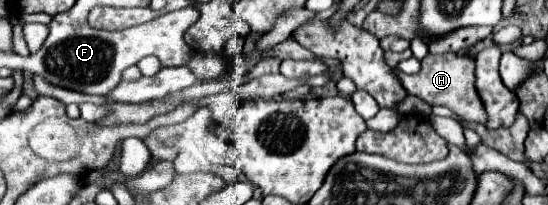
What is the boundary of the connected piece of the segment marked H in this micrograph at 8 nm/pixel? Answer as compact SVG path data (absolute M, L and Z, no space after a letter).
M454 52L448 54L428 54L422 60L422 68L418 74L402 74L400 72L400 80L404 84L404 88L408 90L408 94L414 94L418 98L422 98L428 104L440 104L450 108L452 112L456 112L458 116L462 116L468 122L478 122L478 124L486 124L488 122L488 114L482 106L482 98L478 98L478 90L474 86L474 58L466 58L466 56L456 56Z

